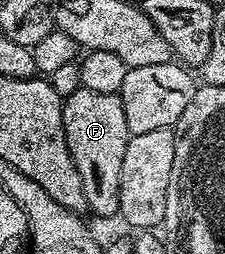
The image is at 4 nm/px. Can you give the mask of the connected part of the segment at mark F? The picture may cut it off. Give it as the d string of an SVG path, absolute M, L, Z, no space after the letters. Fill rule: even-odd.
M75 90L64 103L64 131L74 168L82 176L82 190L86 192L88 210L100 218L116 218L120 212L118 188L122 180L122 156L130 137L126 128L126 112L122 112L119 94Z

